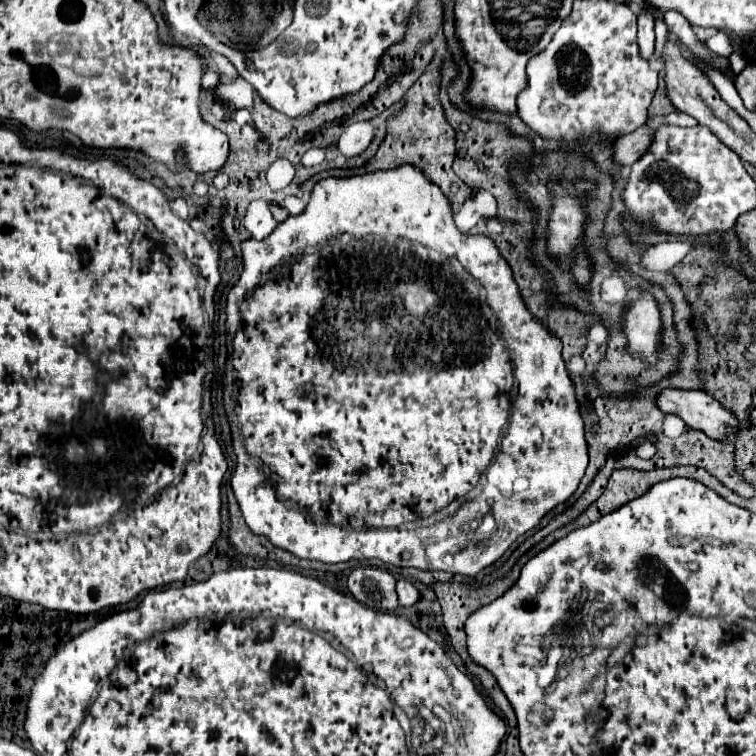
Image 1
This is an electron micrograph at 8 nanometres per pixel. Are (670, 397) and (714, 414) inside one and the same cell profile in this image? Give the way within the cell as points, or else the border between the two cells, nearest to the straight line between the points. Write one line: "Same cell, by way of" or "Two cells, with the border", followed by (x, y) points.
Same cell, by way of (692, 403)

